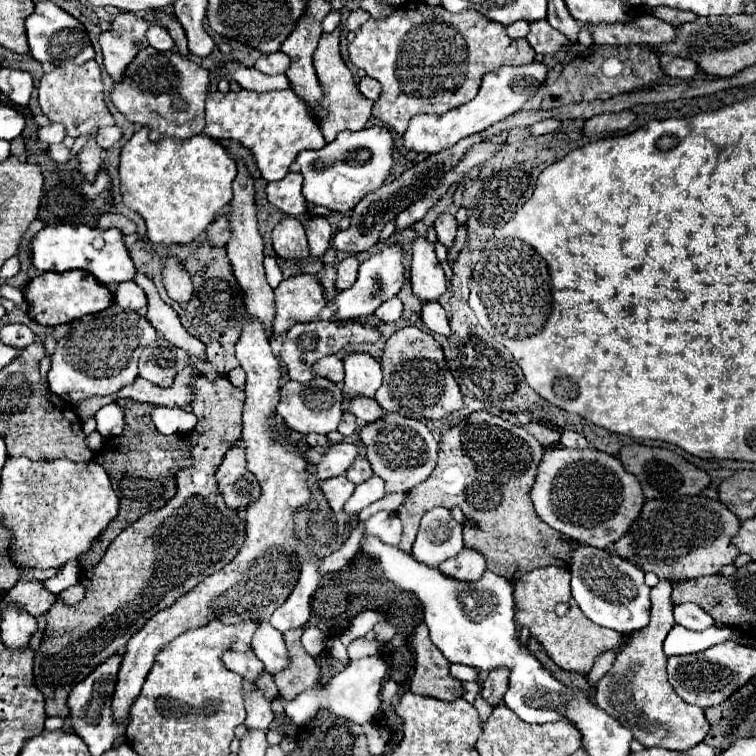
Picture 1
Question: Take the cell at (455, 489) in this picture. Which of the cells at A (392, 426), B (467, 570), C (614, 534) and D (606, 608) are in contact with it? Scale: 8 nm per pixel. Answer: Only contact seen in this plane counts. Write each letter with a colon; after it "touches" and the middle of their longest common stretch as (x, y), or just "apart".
A: touches (430, 472)
B: touches (479, 552)
C: touches (536, 512)
D: touches (569, 554)

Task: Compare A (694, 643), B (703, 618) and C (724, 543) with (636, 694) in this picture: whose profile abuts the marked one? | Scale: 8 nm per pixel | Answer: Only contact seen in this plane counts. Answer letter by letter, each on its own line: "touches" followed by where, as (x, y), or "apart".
A: touches (664, 640)
B: touches (673, 615)
C: touches (666, 579)

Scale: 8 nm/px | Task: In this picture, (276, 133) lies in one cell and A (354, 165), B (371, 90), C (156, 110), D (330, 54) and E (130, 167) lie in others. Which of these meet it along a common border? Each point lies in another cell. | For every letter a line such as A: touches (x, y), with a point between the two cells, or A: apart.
A: touches (309, 149)
B: apart
C: touches (204, 112)
D: touches (321, 132)
E: touches (212, 137)

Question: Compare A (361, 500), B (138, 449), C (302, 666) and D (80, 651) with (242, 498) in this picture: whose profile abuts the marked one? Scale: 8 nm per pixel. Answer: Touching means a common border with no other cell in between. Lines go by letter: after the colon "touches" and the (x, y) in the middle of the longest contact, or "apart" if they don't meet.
A: apart
B: apart
C: apart
D: touches (217, 487)

